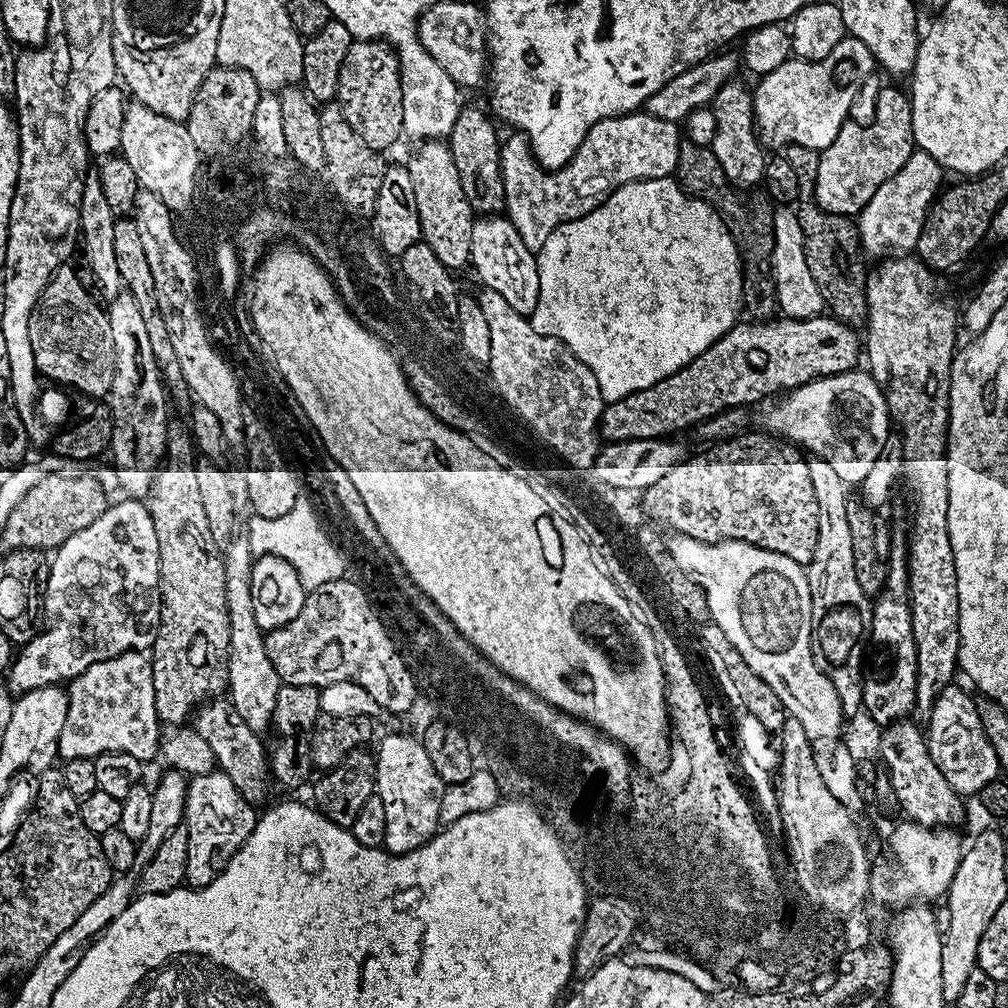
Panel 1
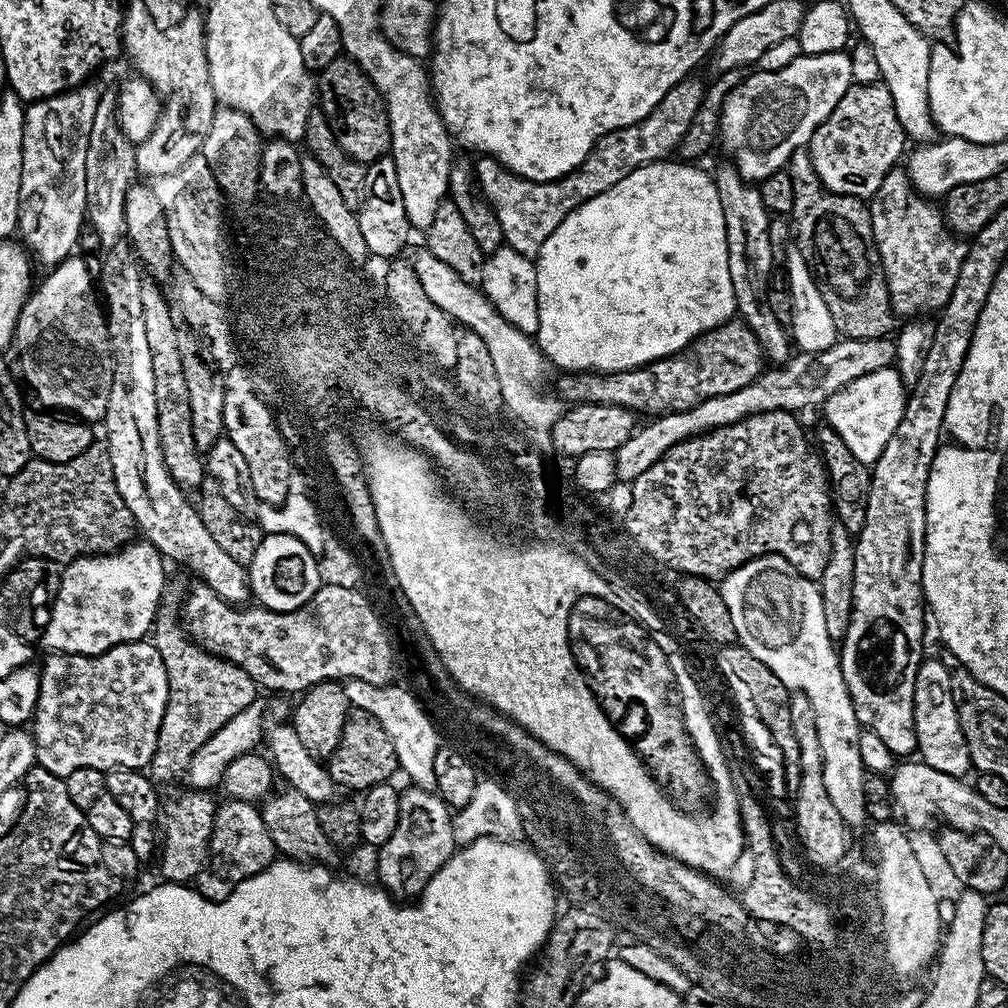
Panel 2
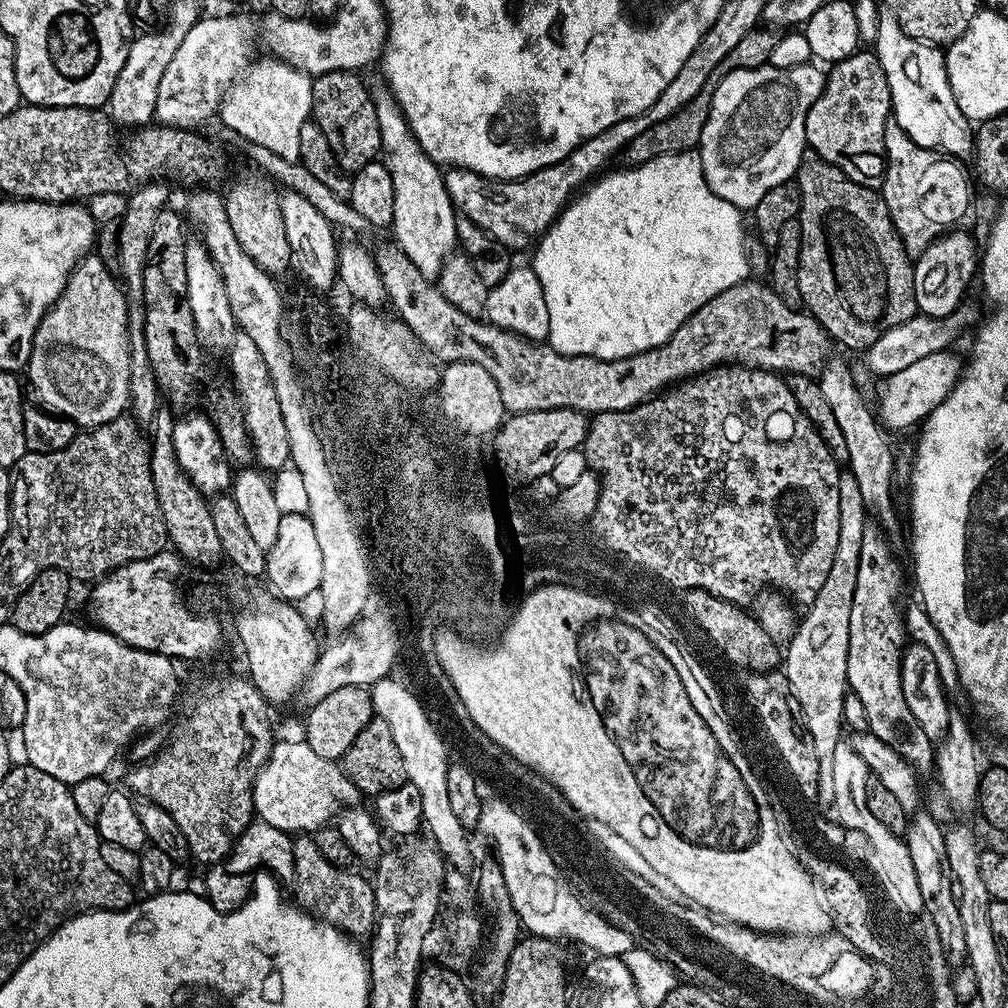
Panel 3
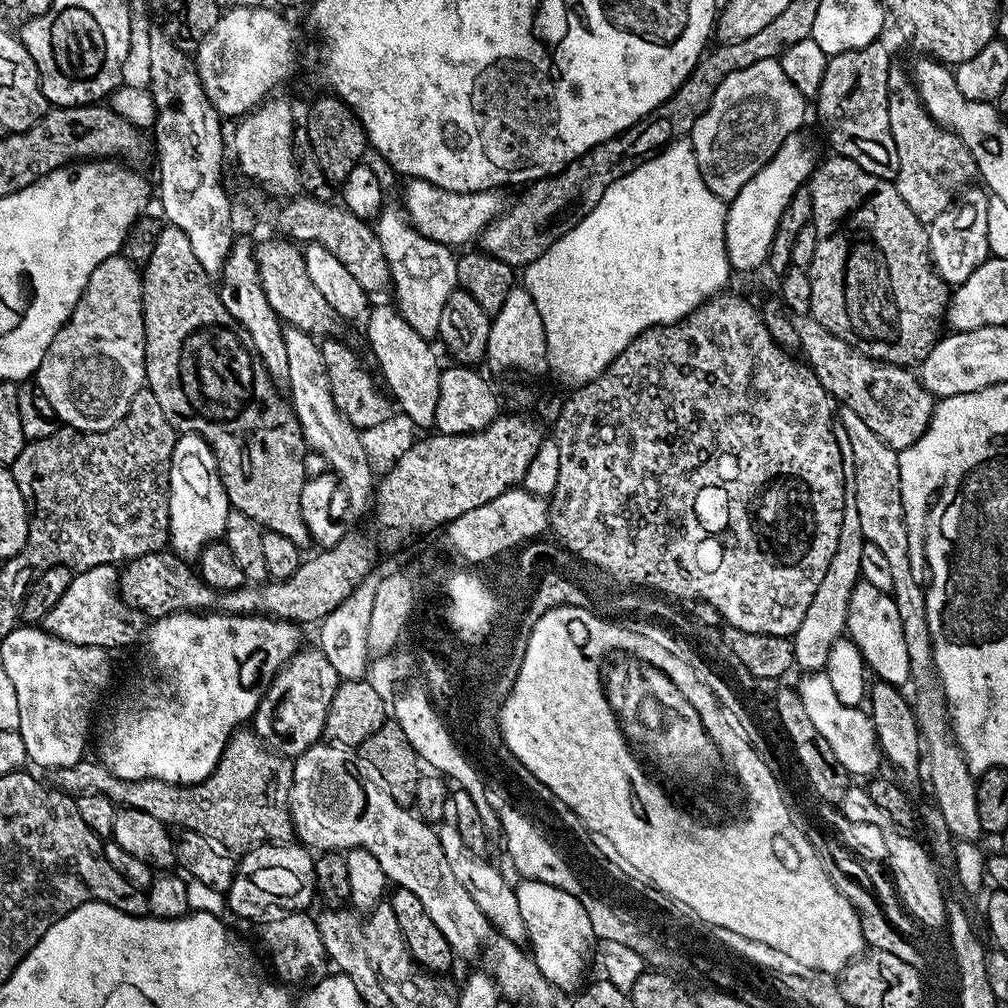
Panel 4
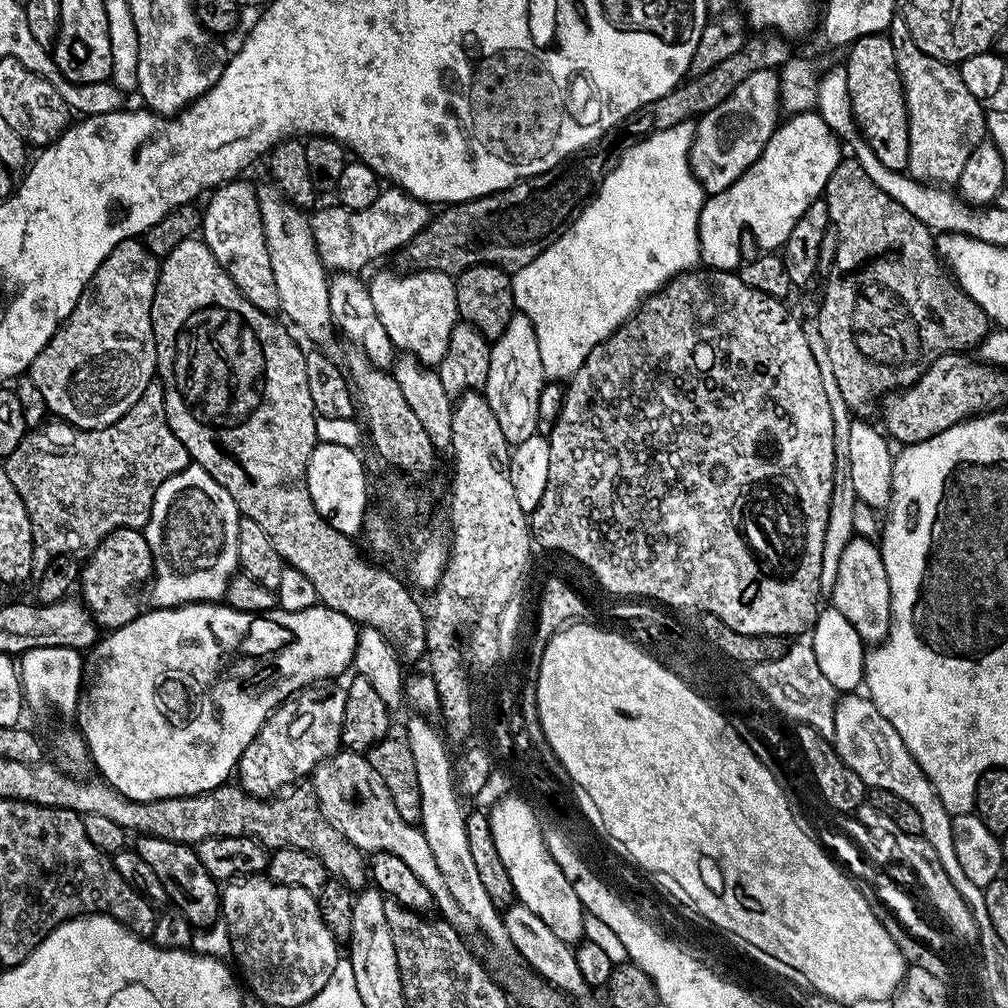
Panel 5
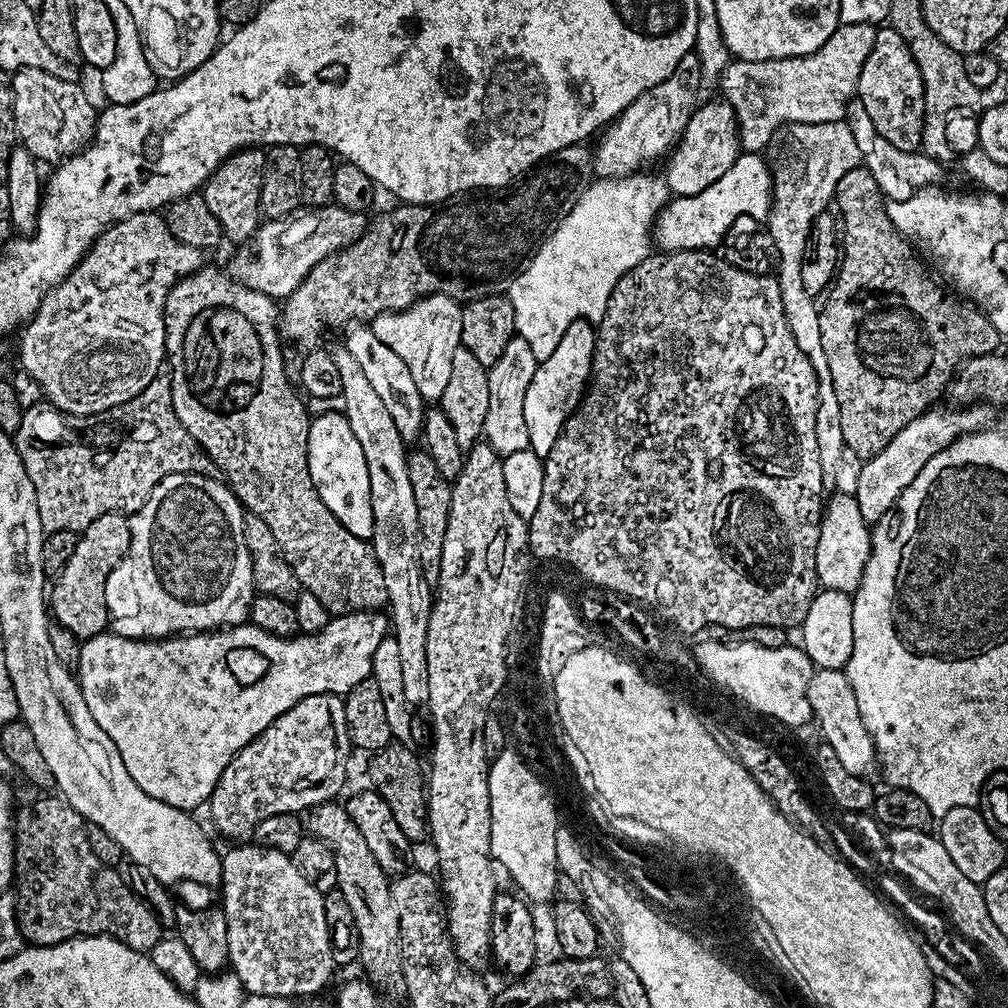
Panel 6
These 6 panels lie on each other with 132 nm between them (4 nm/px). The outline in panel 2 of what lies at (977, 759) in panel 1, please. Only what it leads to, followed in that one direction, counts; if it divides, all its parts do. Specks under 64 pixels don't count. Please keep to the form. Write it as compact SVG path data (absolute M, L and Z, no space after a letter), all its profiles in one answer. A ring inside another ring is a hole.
M938 658L928 659L921 659L914 686L914 726L918 756L923 763L942 774L964 778L970 772L972 762L962 726L959 725L958 710L954 706L950 675Z

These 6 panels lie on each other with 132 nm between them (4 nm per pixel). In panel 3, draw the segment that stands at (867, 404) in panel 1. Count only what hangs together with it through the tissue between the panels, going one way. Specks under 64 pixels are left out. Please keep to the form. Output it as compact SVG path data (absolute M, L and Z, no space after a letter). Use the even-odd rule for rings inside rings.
M945 350L930 354L922 358L922 362L914 362L914 366L906 366L906 370L898 370L898 374L887 377L885 384L888 385L880 392L880 412L878 408L878 416L885 429L919 425L952 393L952 388L962 375L962 360L960 364L954 353Z

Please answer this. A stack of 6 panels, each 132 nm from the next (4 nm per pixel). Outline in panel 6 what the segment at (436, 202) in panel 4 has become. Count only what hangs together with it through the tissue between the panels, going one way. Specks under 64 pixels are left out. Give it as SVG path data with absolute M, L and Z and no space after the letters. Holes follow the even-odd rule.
M334 202L322 208L308 208L282 220L265 219L250 241L252 253L233 266L231 275L256 292L265 292L273 298L287 298L314 266L358 240L369 223L365 213L351 212Z

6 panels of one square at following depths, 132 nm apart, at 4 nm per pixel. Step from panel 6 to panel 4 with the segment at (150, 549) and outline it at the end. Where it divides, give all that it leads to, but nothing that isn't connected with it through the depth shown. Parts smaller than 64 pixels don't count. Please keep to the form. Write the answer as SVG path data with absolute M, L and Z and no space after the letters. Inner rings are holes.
M186 432L176 437L172 469L168 475L168 509L170 548L181 560L199 561L202 550L224 535L230 511L228 495L216 471L212 447L197 432Z

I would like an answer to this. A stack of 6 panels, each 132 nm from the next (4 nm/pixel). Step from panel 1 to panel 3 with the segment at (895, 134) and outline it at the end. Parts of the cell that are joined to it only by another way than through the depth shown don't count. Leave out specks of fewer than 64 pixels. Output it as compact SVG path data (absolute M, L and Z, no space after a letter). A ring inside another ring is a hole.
M857 50L845 60L837 60L831 65L832 73L827 73L822 94L810 106L806 114L806 144L815 155L826 162L838 166L848 180L858 182L867 188L879 189L884 183L886 153L884 135L892 116L892 91L886 82L882 62L875 51Z

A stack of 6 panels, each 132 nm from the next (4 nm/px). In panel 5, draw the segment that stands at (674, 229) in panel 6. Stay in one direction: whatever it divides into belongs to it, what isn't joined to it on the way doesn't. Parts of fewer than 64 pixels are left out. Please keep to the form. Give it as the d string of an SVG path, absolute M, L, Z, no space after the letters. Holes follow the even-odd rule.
M815 110L795 113L788 121L781 123L765 144L760 157L738 177L728 189L709 195L700 211L700 258L709 268L718 272L730 272L739 269L740 239L744 236L744 228L749 228L756 235L761 249L779 249L790 238L790 230L794 230L794 222L806 214L806 206L821 199L824 188L830 182L830 174L834 174L838 163L834 133L830 126Z

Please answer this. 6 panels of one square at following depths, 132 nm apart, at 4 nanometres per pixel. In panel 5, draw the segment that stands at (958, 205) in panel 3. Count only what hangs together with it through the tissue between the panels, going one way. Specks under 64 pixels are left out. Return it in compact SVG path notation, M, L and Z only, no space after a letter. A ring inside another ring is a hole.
M893 19L886 35L894 46L894 62L900 75L900 85L904 88L908 111L907 175L921 182L955 185L970 151L970 144L964 141L964 135L968 132L968 123L979 114L981 101L966 90L959 67L947 64L945 60L930 58L930 54L920 49L904 20Z

